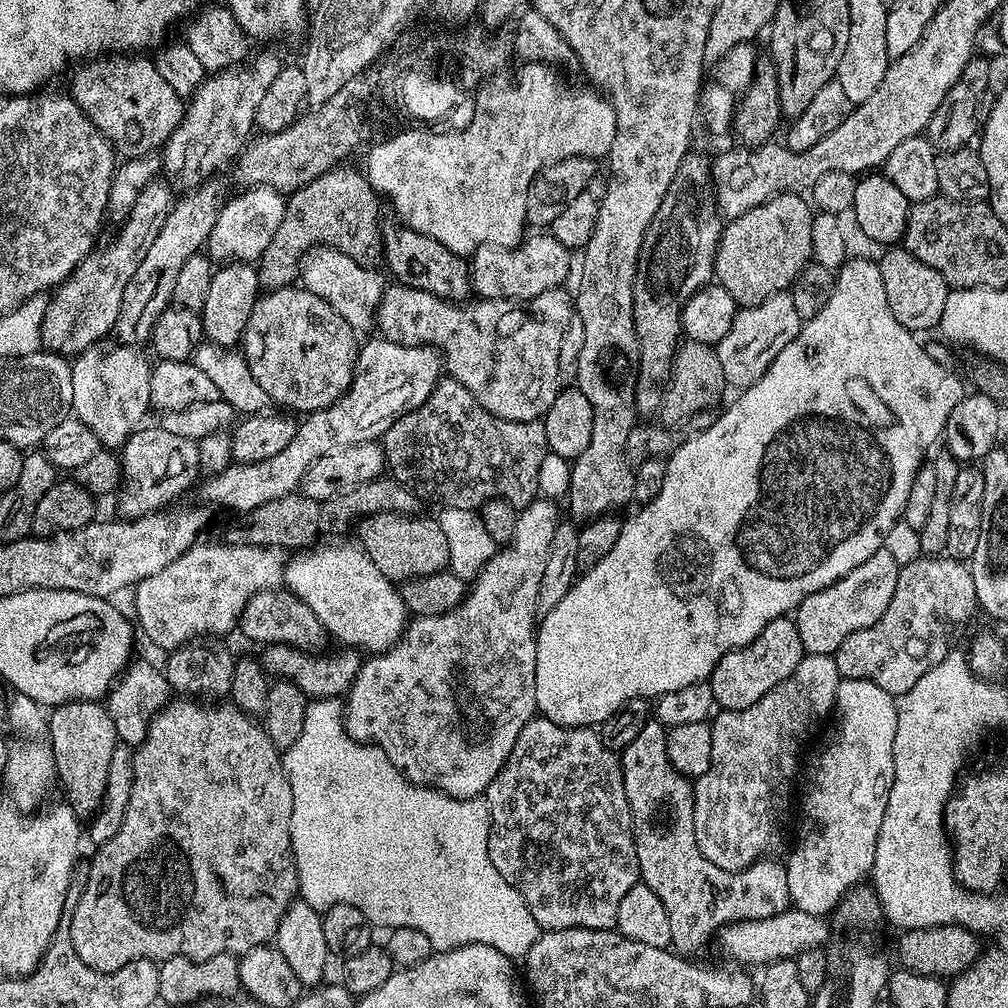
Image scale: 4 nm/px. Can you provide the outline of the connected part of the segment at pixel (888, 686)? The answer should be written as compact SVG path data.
M947 554L921 555L919 559L901 567L894 598L890 598L882 618L874 626L850 634L838 646L834 655L843 679L874 682L874 686L882 686L882 690L899 698L957 647L956 639L978 612L972 569Z

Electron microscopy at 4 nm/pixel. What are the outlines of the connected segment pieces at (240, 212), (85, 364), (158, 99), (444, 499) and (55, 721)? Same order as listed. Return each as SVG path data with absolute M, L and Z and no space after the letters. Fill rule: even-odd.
M246 188L225 203L224 208L218 214L218 222L214 222L214 230L210 230L206 252L213 261L216 262L256 262L270 246L270 238L278 231L278 226L282 223L282 214L286 203L285 197L272 188Z
M90 347L71 361L74 382L72 412L75 419L81 420L86 426L90 426L90 430L94 430L94 434L105 449L116 450L145 423L144 415L152 408L150 398L152 364L140 353L143 351L135 347L104 347Z
M112 54L107 58L92 58L87 63L77 63L71 69L72 99L124 158L144 158L155 153L152 152L155 148L156 151L163 149L164 143L184 117L185 101L178 94L174 94L172 87L162 79L162 74L158 74L155 63L146 57L144 54Z
M444 378L422 406L398 417L384 431L382 447L391 479L399 480L425 501L437 500L444 508L476 510L488 500L505 500L519 510L537 499L540 471L544 468L544 459L550 456L545 438L546 430L540 420L514 422L498 418L485 410L474 394L470 394L470 390L466 390L455 378Z
M75 700L57 704L46 716L46 743L56 763L56 780L64 787L66 803L81 818L91 818L100 811L106 792L106 774L110 757L118 743L116 727L107 707L94 700Z

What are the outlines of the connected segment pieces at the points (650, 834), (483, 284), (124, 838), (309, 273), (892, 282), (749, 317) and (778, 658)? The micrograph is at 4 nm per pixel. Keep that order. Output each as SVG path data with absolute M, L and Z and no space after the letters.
M655 718L649 719L634 736L634 742L627 744L619 753L620 769L624 775L626 798L630 802L640 879L647 888L654 890L654 894L658 894L658 898L662 898L662 906L666 906L666 914L670 918L671 947L677 953L692 954L688 952L706 947L708 939L711 936L713 939L726 924L737 924L740 920L761 920L788 911L788 883L786 867L781 861L779 864L776 860L761 858L741 872L731 872L722 870L722 866L714 866L714 862L710 862L710 858L698 850L698 838L694 834L694 784L689 777L670 766L670 757L666 754L667 737L664 725Z
M532 234L515 248L495 248L493 244L484 244L477 252L470 257L470 284L476 288L481 297L493 302L499 300L512 300L508 302L527 302L538 294L542 294L551 288L561 287L565 283L568 271L572 268L573 253L562 242L555 240L550 234Z
M172 698L164 705L164 709L149 722L146 738L143 742L135 745L132 753L132 765L134 766L134 786L130 786L130 802L126 805L126 818L122 818L122 827L118 829L118 834L114 834L114 838L110 838L110 842L101 844L95 849L96 857L90 860L88 864L88 881L78 898L78 906L74 906L72 911L70 942L74 942L74 954L78 954L78 958L82 958L82 962L86 966L93 968L95 972L117 972L122 970L122 966L126 966L135 960L159 962L169 960L175 956L185 956L191 960L205 960L206 958L214 958L218 954L230 954L239 958L244 953L269 943L276 935L278 922L282 922L282 914L286 914L286 910L290 907L292 901L297 899L300 883L298 882L298 870L296 869L296 859L292 853L292 839L290 838L290 814L292 813L290 782L288 781L288 775L284 773L284 762L281 753L274 746L274 742L270 742L268 731L265 730L263 723L257 722L247 712L244 712L231 702L201 702L196 698Z
M327 246L309 248L298 268L303 287L315 296L321 296L331 308L342 314L357 334L364 334L368 327L371 329L375 325L376 307L380 305L386 287L386 280L378 273L376 268L362 266L354 262L354 258L342 254L342 250Z
M892 246L887 249L878 263L882 274L882 287L886 289L886 302L890 302L890 311L894 318L902 322L914 334L921 334L927 328L935 329L942 318L942 309L946 307L949 294L947 282L926 262L922 262L914 254L910 254L903 246Z
M791 291L774 294L758 306L740 308L726 338L715 345L718 362L722 362L725 385L732 387L733 384L736 390L754 386L754 382L758 382L758 378L766 374L774 358L778 358L778 354L782 354L782 350L786 350L786 346L794 342L800 332L801 323Z
M780 616L774 622L770 622L770 626L766 626L766 630L762 630L758 638L754 638L754 642L735 648L722 658L722 662L718 662L718 666L714 666L710 683L717 705L729 712L754 706L758 698L770 694L774 686L786 682L786 678L790 678L794 670L798 670L798 662L802 662L805 654L802 638L798 638L795 619Z

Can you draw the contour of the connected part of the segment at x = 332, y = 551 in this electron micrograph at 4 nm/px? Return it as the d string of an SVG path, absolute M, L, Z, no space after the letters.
M320 542L311 550L293 555L296 557L284 566L283 587L306 602L318 614L318 622L322 622L329 637L337 636L341 645L368 654L387 652L400 641L410 623L400 588L370 562L363 548L340 543L344 542Z

